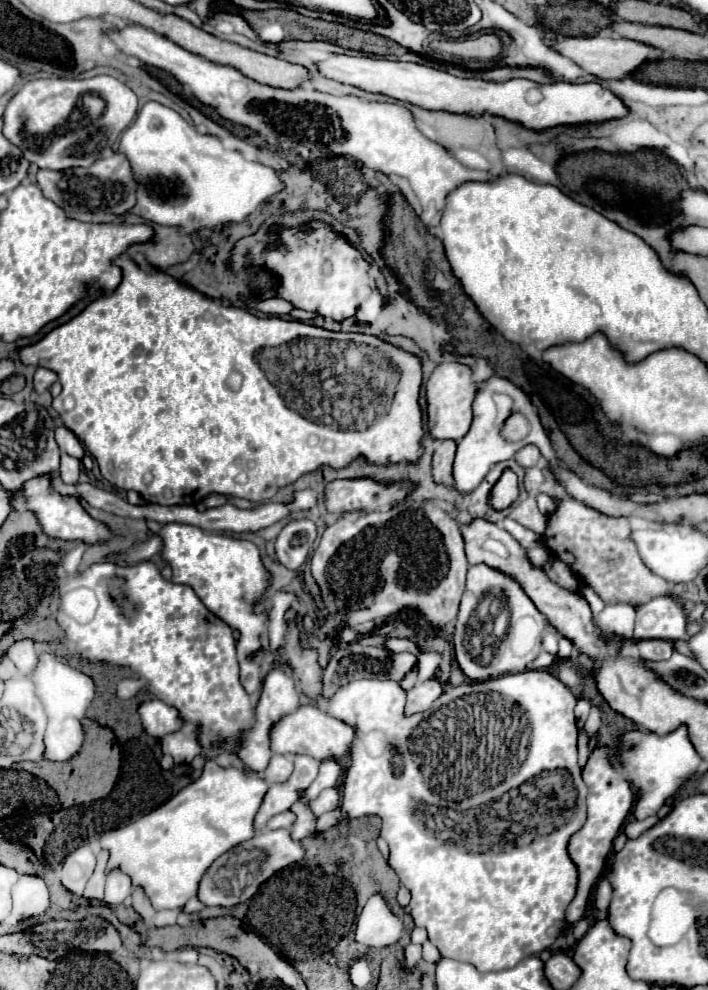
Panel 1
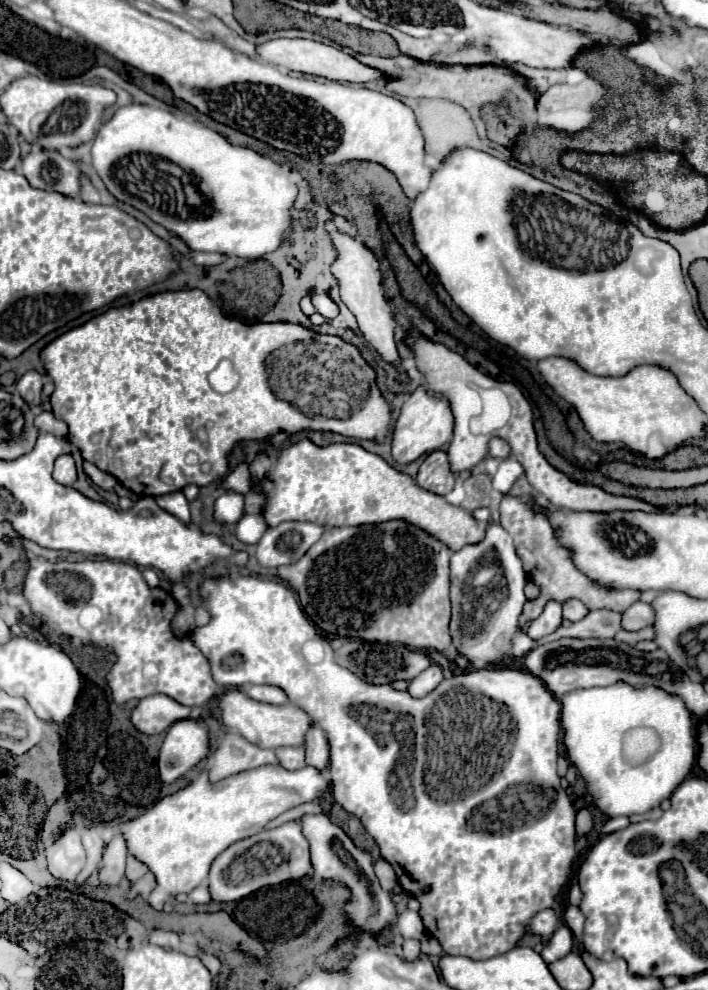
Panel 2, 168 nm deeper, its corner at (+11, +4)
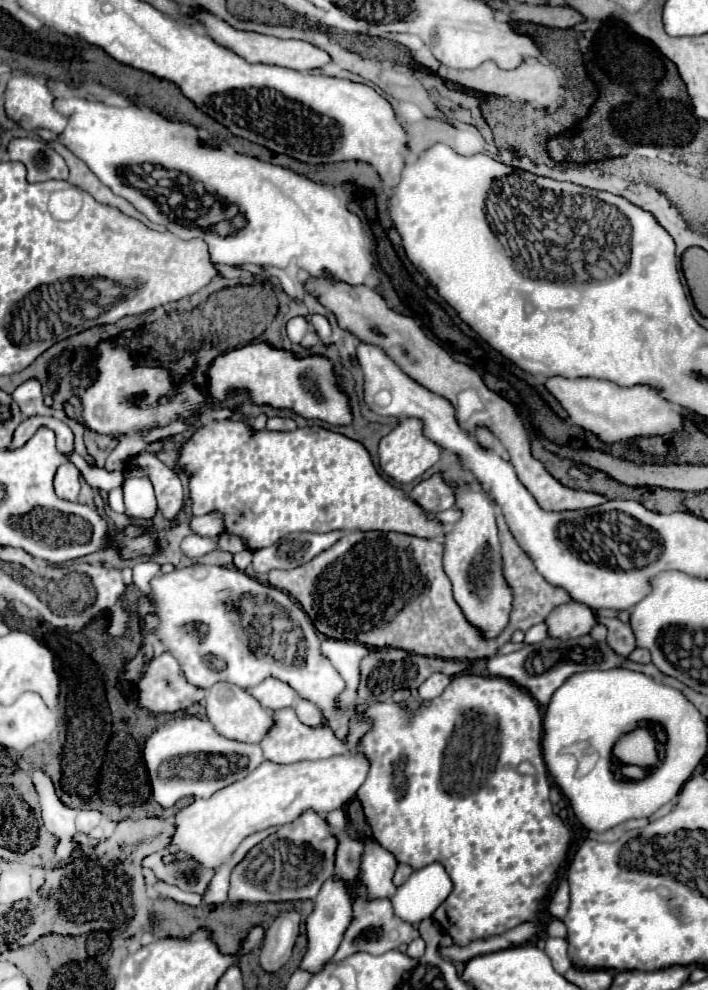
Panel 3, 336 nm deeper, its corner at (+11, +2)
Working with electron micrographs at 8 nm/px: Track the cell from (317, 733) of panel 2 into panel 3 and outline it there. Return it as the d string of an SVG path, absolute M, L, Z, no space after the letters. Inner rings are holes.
M296 697L296 703L294 703L294 711L298 715L298 719L306 725L320 725L322 723L322 715L320 715L320 709L314 705L314 703L308 703L308 699L300 699Z

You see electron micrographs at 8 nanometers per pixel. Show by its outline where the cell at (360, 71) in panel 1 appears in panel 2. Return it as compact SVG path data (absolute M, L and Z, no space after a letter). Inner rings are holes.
M274 39L258 47L258 55L264 63L272 63L278 67L284 67L288 71L298 71L298 73L308 73L308 75L318 75L330 81L348 81L348 83L368 83L368 81L390 81L392 77L386 75L384 71L364 65L352 55L334 49L330 45L312 41L312 39Z

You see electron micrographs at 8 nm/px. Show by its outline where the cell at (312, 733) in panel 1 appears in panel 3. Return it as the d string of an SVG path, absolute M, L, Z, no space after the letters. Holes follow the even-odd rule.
M216 683L210 689L206 689L206 717L212 723L212 727L224 735L226 739L236 739L244 743L260 743L260 739L268 733L272 727L272 715L268 709L264 709L246 689L240 689L232 683Z

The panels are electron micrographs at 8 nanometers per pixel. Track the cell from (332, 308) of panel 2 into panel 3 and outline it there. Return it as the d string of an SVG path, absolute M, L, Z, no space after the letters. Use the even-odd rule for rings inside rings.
M310 315L308 321L310 321L310 325L312 325L314 331L316 331L316 335L318 335L322 341L330 337L332 329L330 329L330 323L328 323L326 317L322 317L322 315Z

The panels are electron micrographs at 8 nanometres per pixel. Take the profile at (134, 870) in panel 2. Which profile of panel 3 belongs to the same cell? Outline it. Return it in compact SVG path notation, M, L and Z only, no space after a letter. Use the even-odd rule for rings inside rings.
M154 853L144 859L144 867L150 867L160 881L176 885L182 891L190 891L198 895L206 893L214 869L200 867L200 863L196 863L194 859L170 861L170 863L164 863L162 859L164 859L162 853Z

